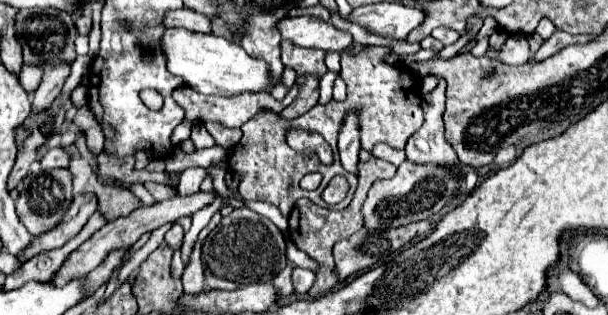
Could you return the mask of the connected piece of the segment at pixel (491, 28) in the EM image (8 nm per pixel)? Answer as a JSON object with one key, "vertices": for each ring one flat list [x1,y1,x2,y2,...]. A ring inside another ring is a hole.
{"vertices":[[488,17,484,20,484,24,482,28,480,29,477,37,471,41,469,44,467,44,465,47,463,47,460,50,461,54,464,54,465,52,468,52,472,47,476,45,476,43,483,38,484,36,491,36,495,31,497,30,497,23,494,18]]}

